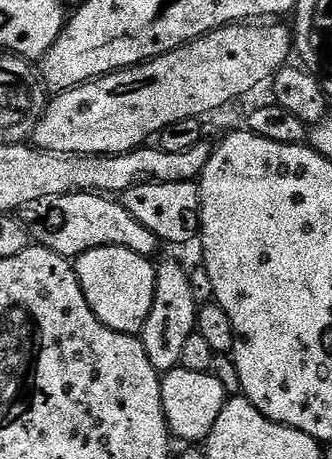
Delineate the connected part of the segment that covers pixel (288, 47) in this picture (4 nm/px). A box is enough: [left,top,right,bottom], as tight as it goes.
[33,22,293,155]

